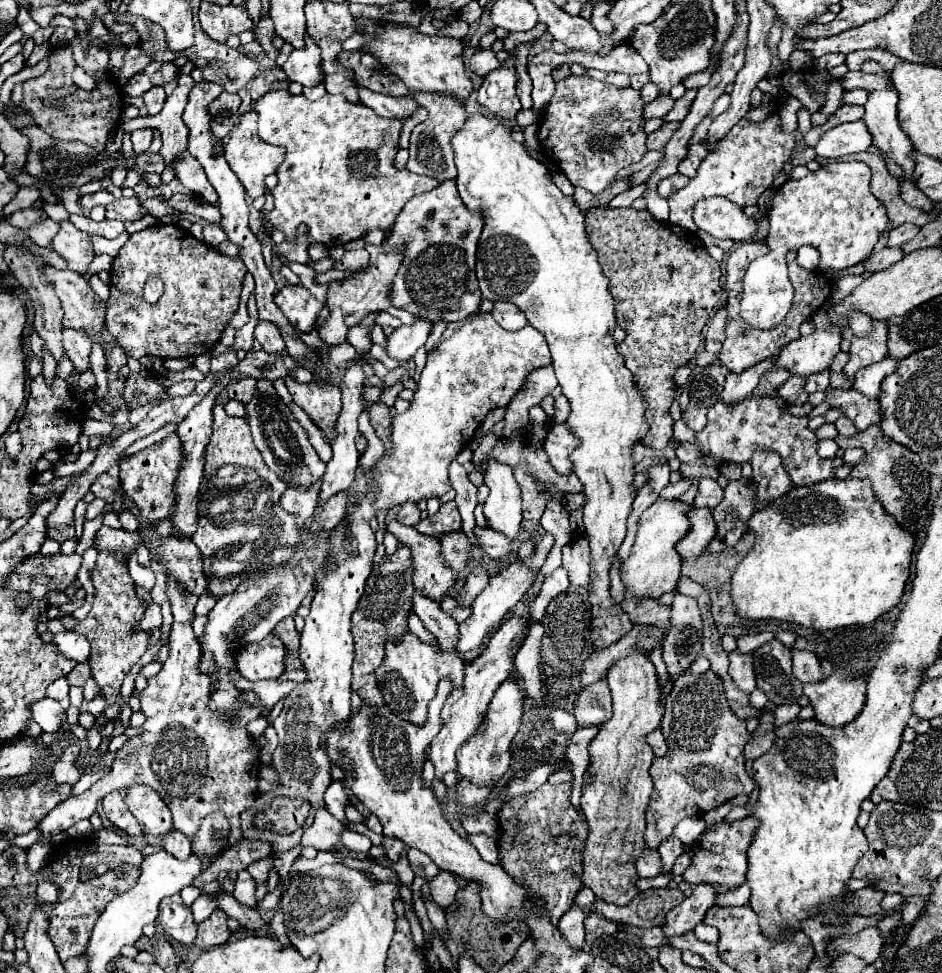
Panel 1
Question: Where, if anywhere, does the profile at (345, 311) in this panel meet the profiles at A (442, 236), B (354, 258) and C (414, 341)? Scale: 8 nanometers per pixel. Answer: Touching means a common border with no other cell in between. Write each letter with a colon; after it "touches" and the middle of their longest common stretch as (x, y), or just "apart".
A: touches (398, 267)
B: touches (369, 260)
C: touches (410, 323)

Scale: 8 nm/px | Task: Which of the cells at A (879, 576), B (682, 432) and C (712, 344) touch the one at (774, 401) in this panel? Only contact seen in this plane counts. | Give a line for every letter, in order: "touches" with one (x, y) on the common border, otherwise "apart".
A: touches (814, 483)
B: touches (689, 441)
C: apart

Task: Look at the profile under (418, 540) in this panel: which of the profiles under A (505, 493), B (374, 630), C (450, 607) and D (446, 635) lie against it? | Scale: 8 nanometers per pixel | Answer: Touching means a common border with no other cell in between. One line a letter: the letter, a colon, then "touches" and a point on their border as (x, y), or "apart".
A: apart
B: touches (411, 561)
C: touches (444, 596)
D: touches (427, 596)

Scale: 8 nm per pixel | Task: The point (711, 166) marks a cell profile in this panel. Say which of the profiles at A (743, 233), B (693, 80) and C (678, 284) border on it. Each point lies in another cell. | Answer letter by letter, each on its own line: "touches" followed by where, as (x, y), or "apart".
A: touches (708, 199)
B: apart
C: touches (681, 227)

